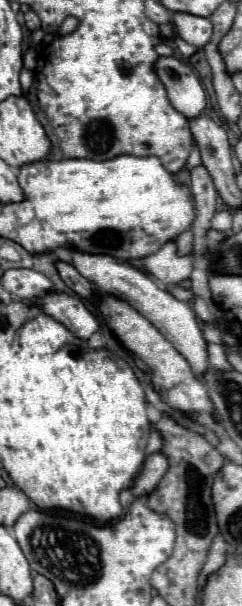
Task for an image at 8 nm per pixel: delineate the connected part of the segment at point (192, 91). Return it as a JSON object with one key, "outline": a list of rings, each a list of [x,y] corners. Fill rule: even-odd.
{"outline":[[[160,56],[156,60],[156,76],[164,84],[172,106],[186,118],[194,118],[204,110],[206,92],[190,66],[174,56]]]}

